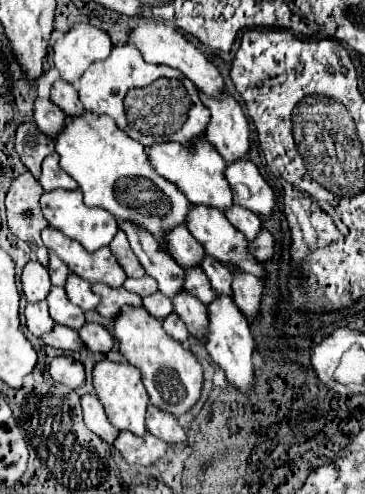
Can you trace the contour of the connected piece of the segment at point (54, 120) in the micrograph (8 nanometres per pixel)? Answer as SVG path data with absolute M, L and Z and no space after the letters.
M36 97L36 101L34 101L34 121L40 127L40 131L46 131L54 139L54 135L58 135L62 123L64 123L64 119L66 119L64 111L60 111L60 107L56 107L50 99Z

